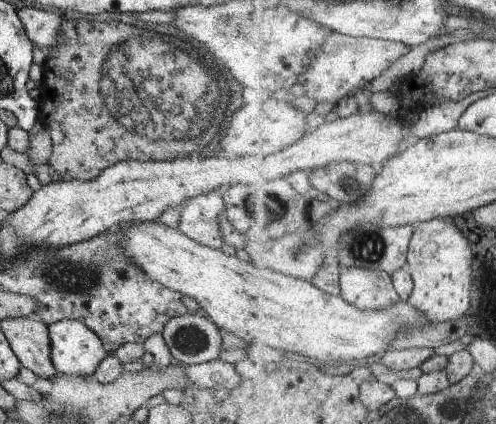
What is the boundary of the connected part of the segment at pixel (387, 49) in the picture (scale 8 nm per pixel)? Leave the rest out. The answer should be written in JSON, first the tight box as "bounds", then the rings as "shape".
{"bounds":[303,32,412,101],"shape":[[[333,32],[326,39],[323,47],[315,55],[313,67],[303,73],[303,85],[309,91],[309,97],[321,97],[321,101],[341,101],[345,95],[356,95],[360,90],[367,89],[371,81],[381,77],[393,63],[399,62],[403,55],[407,55],[412,47],[403,42],[394,42],[393,40],[382,40],[366,37],[353,37],[347,34]]]}

